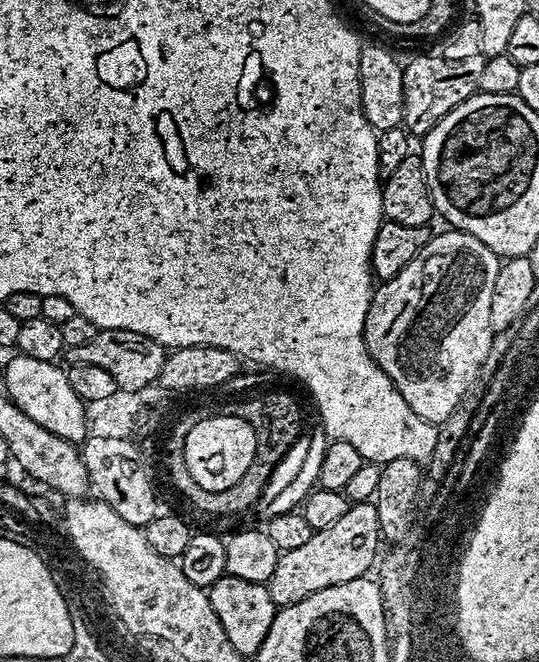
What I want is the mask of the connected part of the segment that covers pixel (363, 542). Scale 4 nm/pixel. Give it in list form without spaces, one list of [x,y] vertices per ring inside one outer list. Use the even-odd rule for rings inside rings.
[[[353,503],[339,522],[313,532],[310,542],[298,546],[298,550],[277,555],[274,574],[267,582],[270,598],[278,606],[293,604],[318,590],[326,590],[326,586],[367,577],[377,563],[380,544],[382,537],[375,503]]]

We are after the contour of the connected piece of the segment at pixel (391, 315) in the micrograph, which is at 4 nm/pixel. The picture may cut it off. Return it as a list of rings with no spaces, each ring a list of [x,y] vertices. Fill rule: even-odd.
[[[447,231],[442,233],[441,236],[440,233],[433,235],[432,239],[428,241],[428,245],[397,276],[383,281],[373,291],[372,305],[368,311],[366,326],[364,327],[364,345],[367,346],[368,352],[374,358],[376,365],[390,378],[390,382],[394,382],[398,394],[402,394],[402,398],[406,398],[410,410],[414,410],[414,414],[418,414],[426,422],[437,426],[453,413],[455,406],[462,399],[462,394],[469,389],[474,378],[478,377],[482,362],[485,361],[486,354],[490,351],[494,333],[490,316],[491,303],[494,302],[494,278],[498,278],[498,270],[502,263],[501,257],[497,256],[494,250],[490,250],[490,246],[478,242],[478,238],[474,238],[469,232]]]

